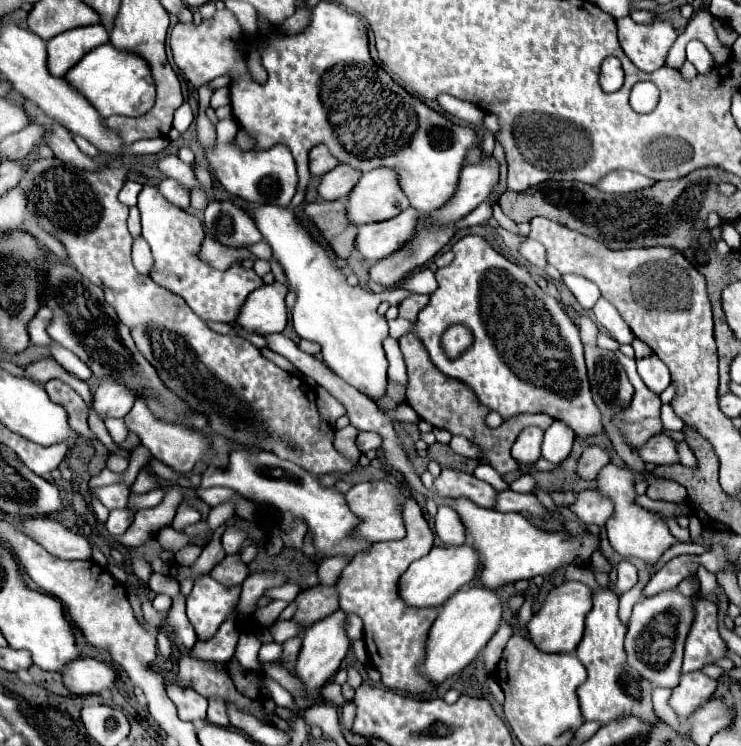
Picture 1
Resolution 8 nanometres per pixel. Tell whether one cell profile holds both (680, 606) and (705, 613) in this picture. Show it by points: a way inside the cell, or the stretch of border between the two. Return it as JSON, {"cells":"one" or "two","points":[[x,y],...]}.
{"cells":"two","points":[[681,675],[686,638],[696,617],[694,608],[696,597]]}

